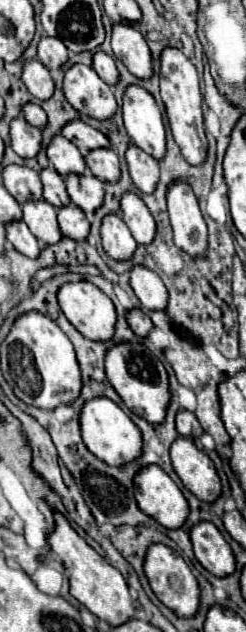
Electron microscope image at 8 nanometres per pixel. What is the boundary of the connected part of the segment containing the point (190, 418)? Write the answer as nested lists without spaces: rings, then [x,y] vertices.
[[[179,409],[177,415],[175,415],[175,427],[177,427],[177,433],[183,435],[183,437],[199,437],[203,433],[195,413],[191,411],[185,411],[185,409]]]

